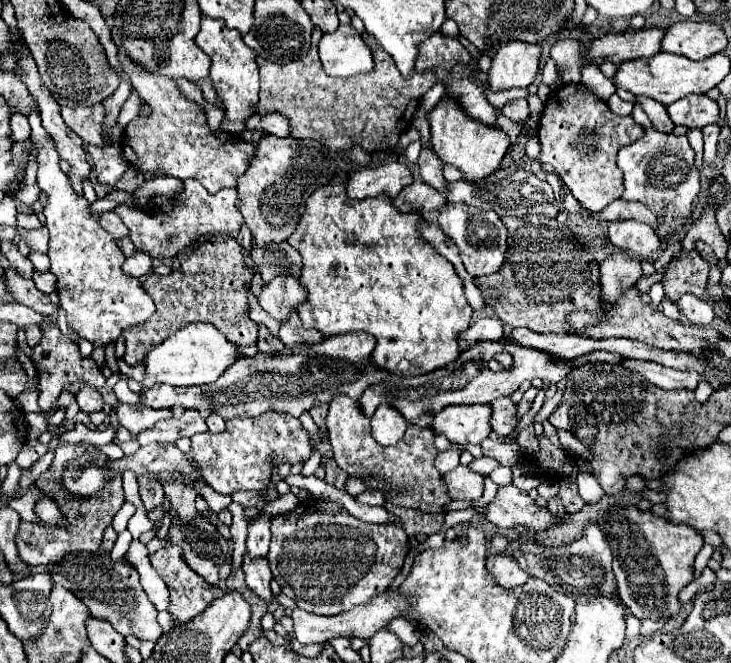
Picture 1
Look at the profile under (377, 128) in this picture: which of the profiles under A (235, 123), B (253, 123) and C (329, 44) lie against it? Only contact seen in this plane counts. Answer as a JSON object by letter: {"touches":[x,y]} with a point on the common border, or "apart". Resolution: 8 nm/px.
{"A":{"touches":[259,83]},"B":{"touches":[277,113]},"C":{"touches":[350,75]}}

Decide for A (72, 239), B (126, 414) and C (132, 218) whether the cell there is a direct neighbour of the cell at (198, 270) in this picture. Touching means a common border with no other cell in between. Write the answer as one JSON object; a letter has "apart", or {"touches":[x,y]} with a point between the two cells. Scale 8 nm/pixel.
{"A":{"touches":[151,314]},"B":"apart","C":{"touches":[215,234]}}

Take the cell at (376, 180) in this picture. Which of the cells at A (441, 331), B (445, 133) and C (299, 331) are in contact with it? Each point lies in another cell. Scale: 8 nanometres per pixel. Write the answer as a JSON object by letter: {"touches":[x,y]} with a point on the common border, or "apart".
{"A":{"touches":[364,197]},"B":"apart","C":"apart"}

